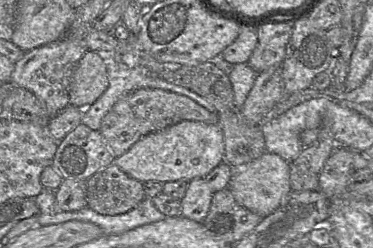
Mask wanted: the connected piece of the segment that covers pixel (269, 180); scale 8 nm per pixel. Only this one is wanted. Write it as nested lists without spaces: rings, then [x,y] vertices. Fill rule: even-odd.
[[[265,152],[245,166],[235,169],[228,187],[238,204],[264,218],[273,213],[292,191],[289,169],[289,163],[280,156]]]

